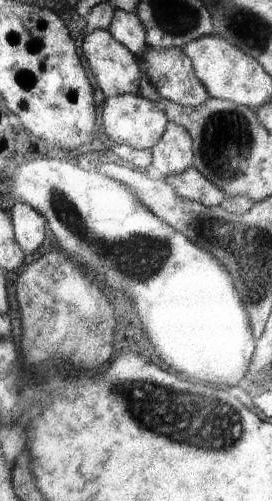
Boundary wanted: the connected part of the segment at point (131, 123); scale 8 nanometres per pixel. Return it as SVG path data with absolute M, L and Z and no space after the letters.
M121 94L106 98L100 106L100 128L114 145L125 145L135 150L152 150L162 138L169 120L166 111L150 100L136 94Z

